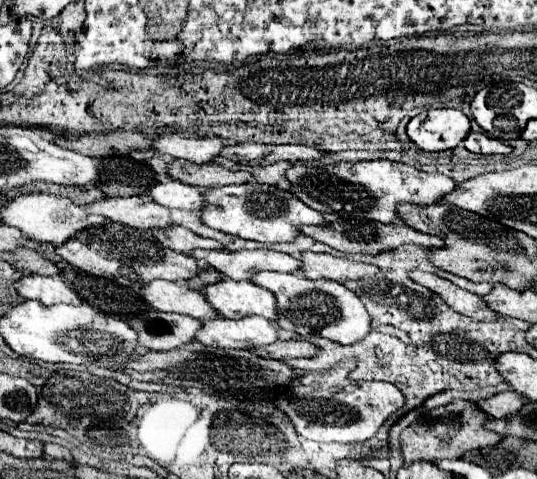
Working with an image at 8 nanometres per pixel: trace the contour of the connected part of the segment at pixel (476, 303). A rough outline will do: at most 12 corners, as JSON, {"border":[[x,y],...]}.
{"border":[[411,271],[425,285],[461,315],[481,321],[501,317],[481,295],[465,291],[433,273]]}

